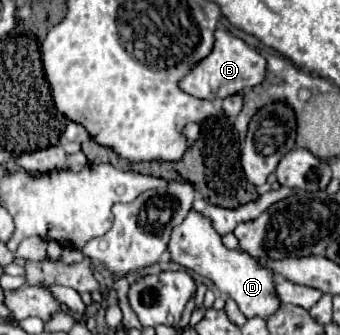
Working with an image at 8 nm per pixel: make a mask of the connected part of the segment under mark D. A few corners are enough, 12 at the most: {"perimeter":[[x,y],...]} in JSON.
{"perimeter":[[196,211],[172,229],[172,261],[210,279],[246,317],[280,307],[272,271],[226,249]]}

